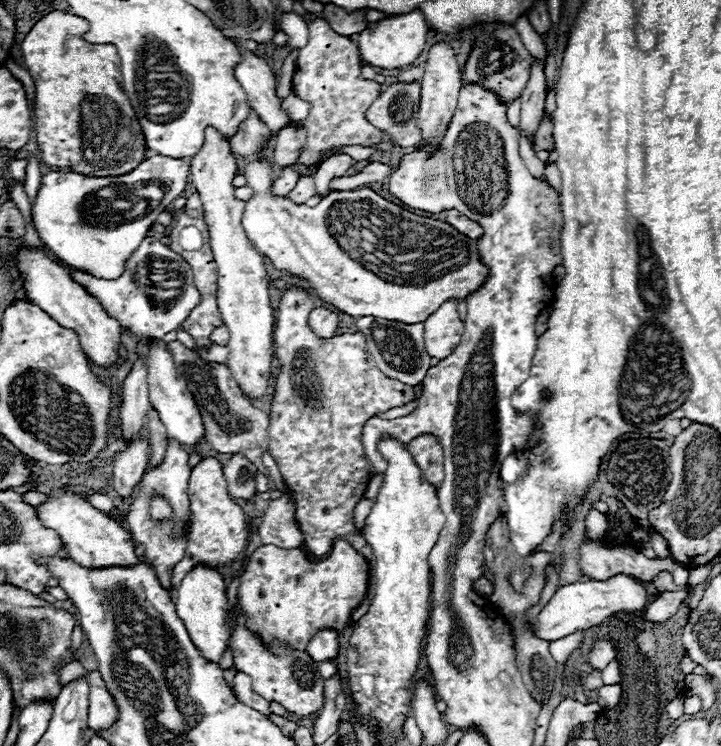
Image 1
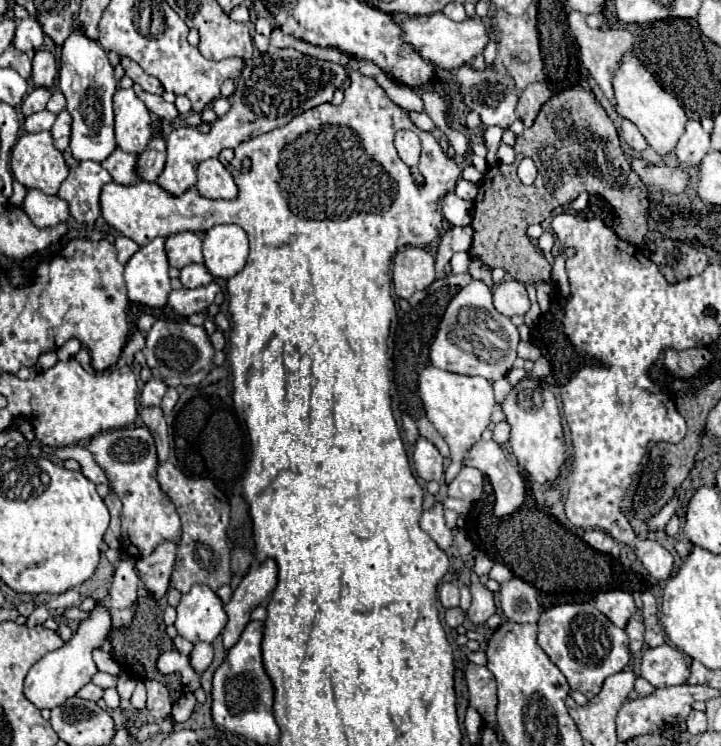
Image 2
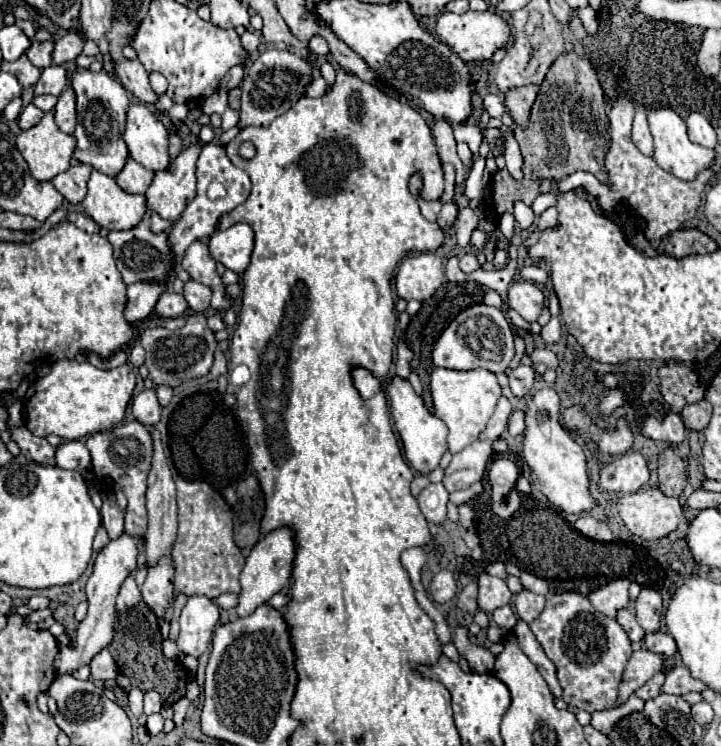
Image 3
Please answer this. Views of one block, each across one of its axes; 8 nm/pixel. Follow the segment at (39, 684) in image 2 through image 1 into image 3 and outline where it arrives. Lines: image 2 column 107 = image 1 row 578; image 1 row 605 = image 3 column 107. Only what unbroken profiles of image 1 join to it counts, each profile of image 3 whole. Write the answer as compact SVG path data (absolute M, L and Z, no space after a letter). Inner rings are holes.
M122 534L120 540L112 540L102 552L98 554L94 562L94 572L88 578L86 584L86 594L88 594L88 614L86 618L78 624L76 630L76 646L60 646L52 666L58 676L62 674L74 674L80 666L88 666L92 658L104 650L114 636L114 622L116 622L116 596L120 590L120 584L124 578L136 568L136 556L140 552L140 540Z

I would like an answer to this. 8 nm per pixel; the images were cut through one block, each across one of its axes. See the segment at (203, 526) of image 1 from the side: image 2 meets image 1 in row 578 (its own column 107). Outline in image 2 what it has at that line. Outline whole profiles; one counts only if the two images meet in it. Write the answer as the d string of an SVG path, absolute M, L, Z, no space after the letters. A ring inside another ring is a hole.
M80 162L62 182L58 198L70 206L70 216L86 226L92 226L100 216L100 188L112 182L112 176L98 162Z

